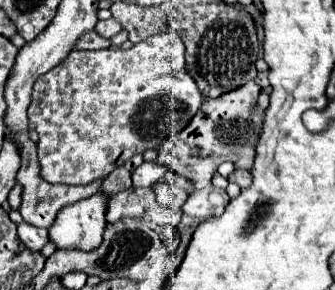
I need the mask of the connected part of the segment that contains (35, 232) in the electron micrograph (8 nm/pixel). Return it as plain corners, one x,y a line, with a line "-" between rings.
20,223
18,225
18,237
28,249
40,251
44,247
44,243
48,241
48,229
40,229
40,227
34,227
28,223

